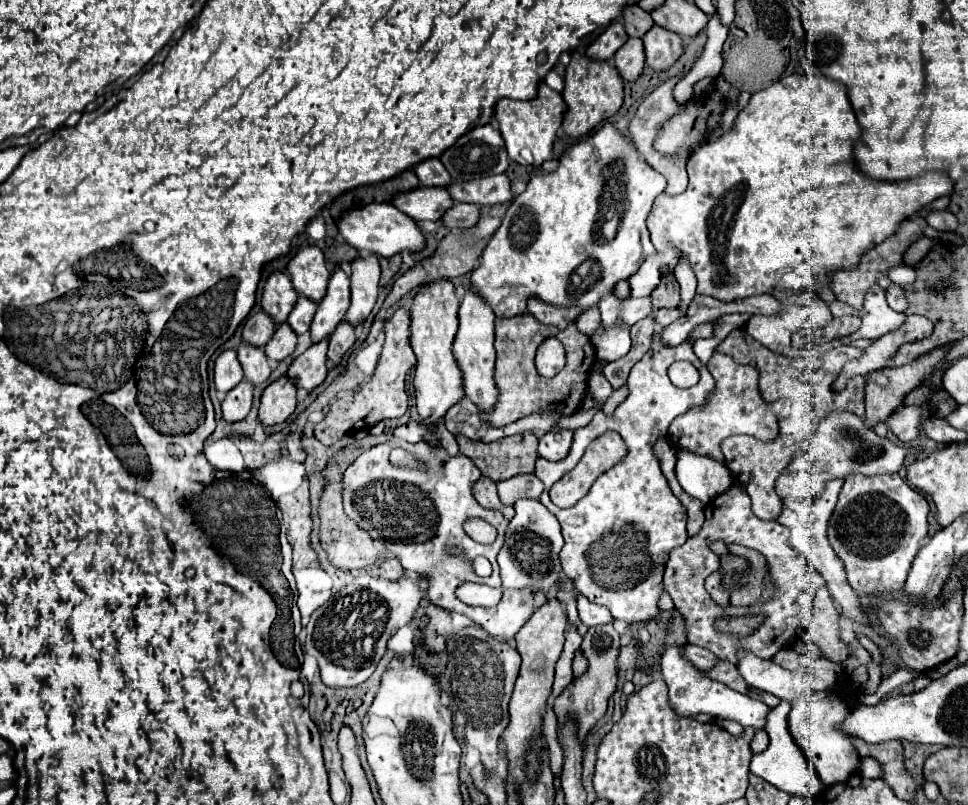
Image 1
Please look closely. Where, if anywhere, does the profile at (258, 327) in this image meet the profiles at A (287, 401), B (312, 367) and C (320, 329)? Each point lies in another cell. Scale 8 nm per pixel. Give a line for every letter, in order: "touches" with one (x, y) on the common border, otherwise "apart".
A: apart
B: apart
C: apart

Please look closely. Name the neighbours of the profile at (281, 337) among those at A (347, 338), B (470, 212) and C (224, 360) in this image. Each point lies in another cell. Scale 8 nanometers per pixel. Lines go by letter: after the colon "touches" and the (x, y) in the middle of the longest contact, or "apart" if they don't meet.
A: apart
B: apart
C: apart

